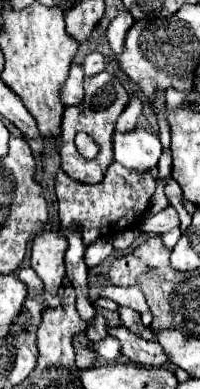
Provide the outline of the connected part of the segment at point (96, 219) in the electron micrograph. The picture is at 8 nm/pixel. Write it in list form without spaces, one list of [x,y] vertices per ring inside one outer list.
[[[117,162],[109,166],[105,178],[97,186],[83,186],[81,182],[73,182],[73,178],[59,170],[55,178],[55,194],[59,202],[61,224],[77,224],[77,230],[81,230],[85,244],[91,244],[97,238],[113,238],[121,230],[139,224],[139,214],[143,214],[149,206],[155,186],[157,182],[149,172],[135,174],[133,170],[127,170]]]

